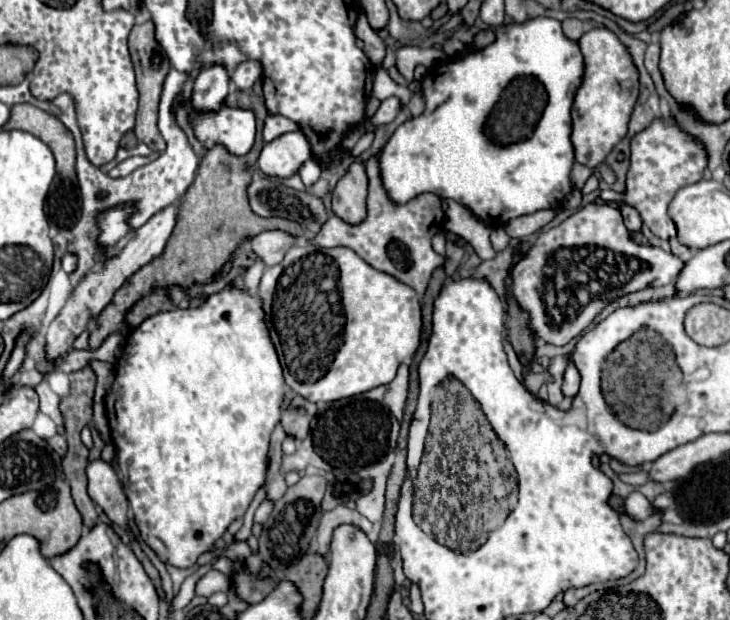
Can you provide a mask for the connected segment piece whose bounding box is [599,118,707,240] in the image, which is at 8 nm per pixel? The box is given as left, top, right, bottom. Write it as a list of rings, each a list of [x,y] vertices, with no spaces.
[[[671,118],[653,120],[653,124],[639,132],[631,140],[631,166],[627,172],[627,192],[617,194],[613,190],[601,190],[601,200],[605,202],[627,202],[639,214],[643,224],[663,240],[671,240],[677,236],[673,220],[667,216],[667,206],[673,200],[675,192],[683,186],[695,184],[701,180],[703,170],[707,168],[707,152],[705,146],[699,144],[689,134],[681,132]]]

